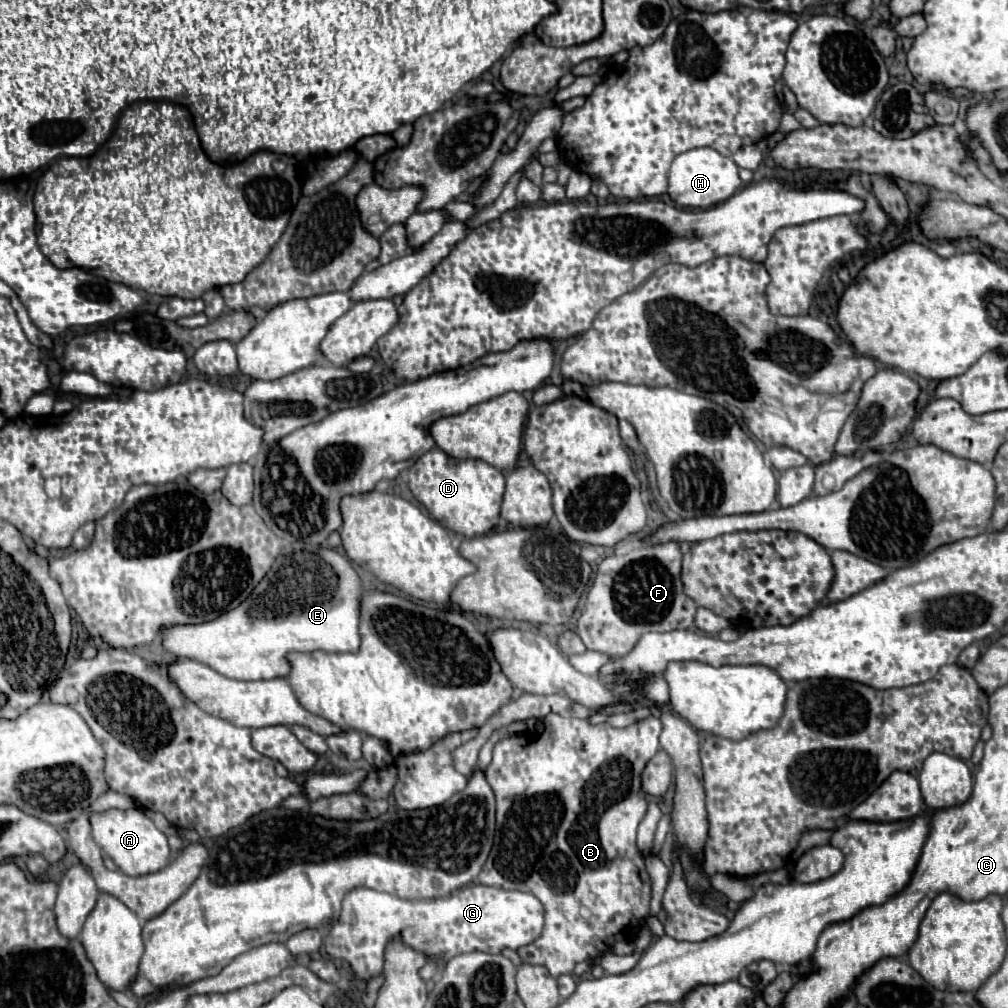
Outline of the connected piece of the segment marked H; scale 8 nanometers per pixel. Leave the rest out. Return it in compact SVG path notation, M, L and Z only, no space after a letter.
M694 148L674 158L668 178L668 196L680 208L700 208L706 210L728 200L738 188L742 180L738 178L738 166L732 158L718 154L712 148Z

